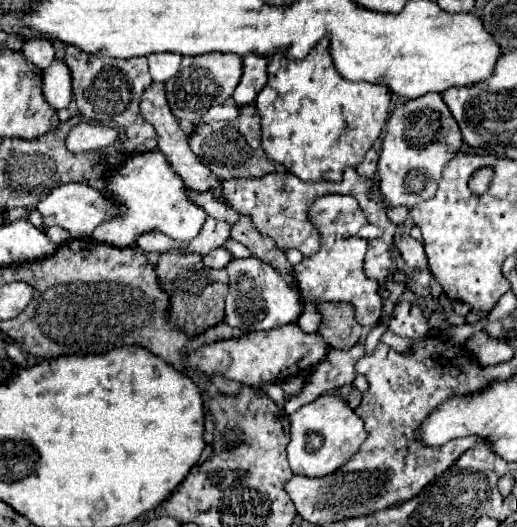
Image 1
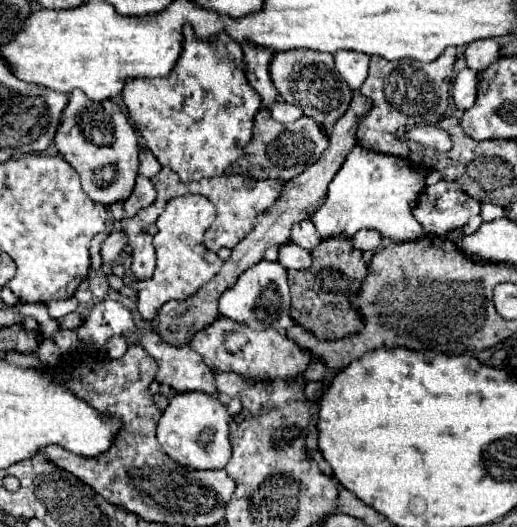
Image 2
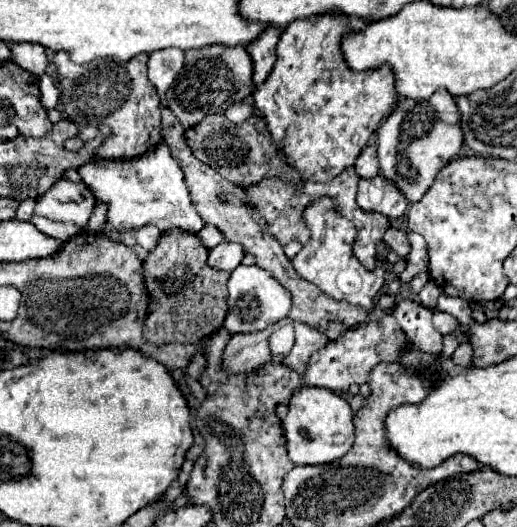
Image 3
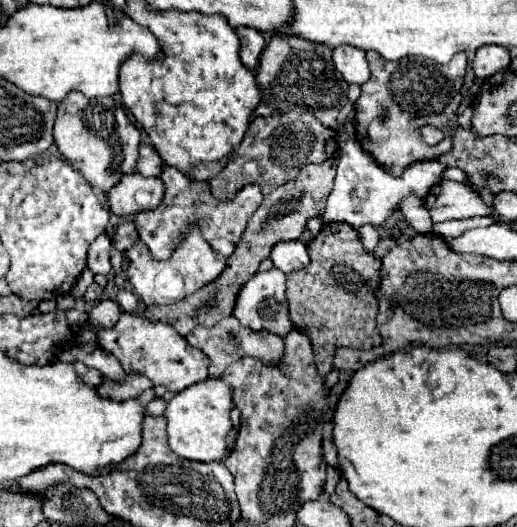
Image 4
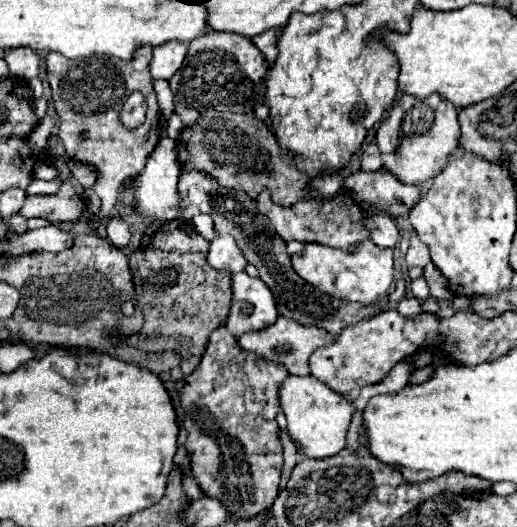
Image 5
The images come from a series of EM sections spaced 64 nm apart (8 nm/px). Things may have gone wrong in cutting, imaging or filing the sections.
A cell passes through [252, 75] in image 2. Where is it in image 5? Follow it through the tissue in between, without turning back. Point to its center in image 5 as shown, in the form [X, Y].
[266, 43]

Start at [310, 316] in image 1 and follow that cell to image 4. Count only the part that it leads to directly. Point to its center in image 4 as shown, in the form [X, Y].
[157, 282]

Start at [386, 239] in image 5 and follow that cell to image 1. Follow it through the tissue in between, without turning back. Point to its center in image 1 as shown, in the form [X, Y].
[413, 252]

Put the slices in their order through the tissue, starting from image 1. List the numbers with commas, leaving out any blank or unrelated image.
1, 2, 3, 4, 5

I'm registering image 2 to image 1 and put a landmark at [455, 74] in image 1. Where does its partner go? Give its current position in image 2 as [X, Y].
[61, 74]

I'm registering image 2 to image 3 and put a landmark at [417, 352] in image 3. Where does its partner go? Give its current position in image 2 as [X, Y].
[99, 352]

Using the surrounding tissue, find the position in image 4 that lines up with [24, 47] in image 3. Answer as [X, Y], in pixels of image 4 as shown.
[492, 47]

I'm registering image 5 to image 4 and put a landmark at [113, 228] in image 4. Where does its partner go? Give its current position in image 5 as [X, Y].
[403, 228]

